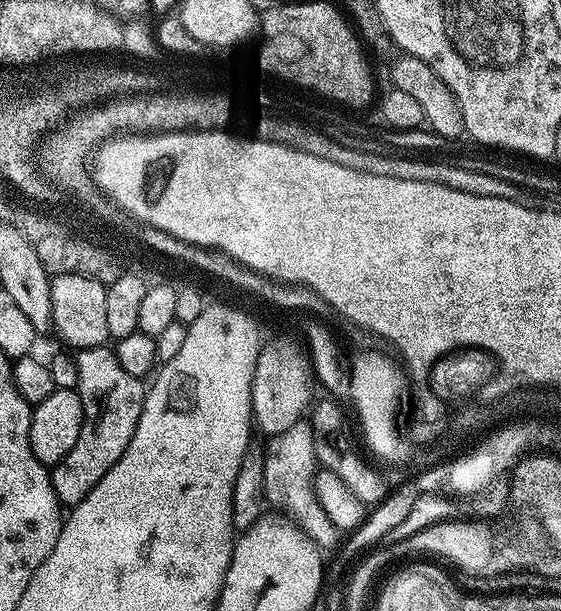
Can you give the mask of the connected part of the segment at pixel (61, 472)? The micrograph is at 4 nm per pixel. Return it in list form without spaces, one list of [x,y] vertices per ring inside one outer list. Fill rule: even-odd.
[[[102,346],[85,348],[77,351],[74,359],[78,374],[75,389],[82,398],[84,421],[78,442],[74,442],[74,450],[70,450],[70,454],[66,454],[66,458],[59,460],[51,469],[54,494],[64,506],[82,502],[82,498],[86,498],[86,494],[102,482],[106,470],[122,458],[126,446],[130,446],[130,438],[134,438],[138,418],[142,418],[146,391],[141,377],[122,370],[122,362],[118,362],[115,351]]]

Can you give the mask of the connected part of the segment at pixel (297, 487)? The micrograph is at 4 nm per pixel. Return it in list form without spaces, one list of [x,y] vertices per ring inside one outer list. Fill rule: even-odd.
[[[301,422],[290,426],[290,430],[282,430],[282,434],[271,437],[264,450],[264,495],[269,501],[281,504],[283,511],[299,524],[306,535],[321,550],[332,548],[336,544],[338,530],[330,518],[326,518],[326,510],[322,510],[322,502],[316,497],[316,474],[318,461],[316,457],[315,434],[311,423]]]

